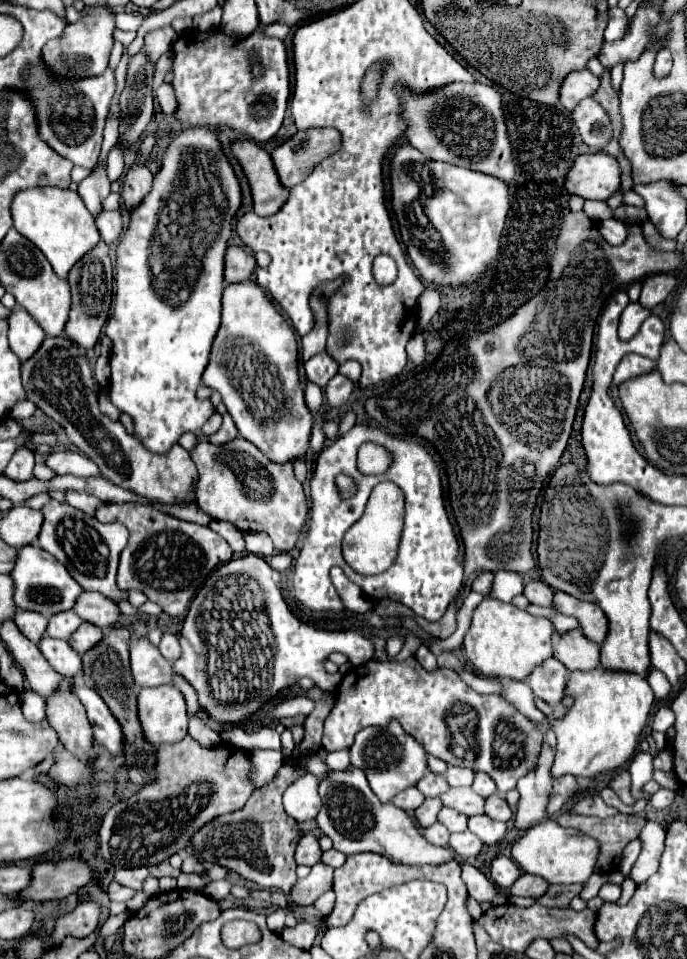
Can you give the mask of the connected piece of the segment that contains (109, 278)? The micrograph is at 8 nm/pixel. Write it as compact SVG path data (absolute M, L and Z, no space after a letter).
M99 242L93 250L89 250L69 272L67 278L71 286L71 312L69 320L65 324L65 334L77 342L83 350L89 350L95 346L101 328L105 320L109 318L109 308L111 308L111 296L113 296L113 266L109 258L109 248Z

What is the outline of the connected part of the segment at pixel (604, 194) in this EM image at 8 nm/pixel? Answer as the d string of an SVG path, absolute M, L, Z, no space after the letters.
M603 152L581 154L565 174L565 190L581 198L607 200L619 190L619 164Z

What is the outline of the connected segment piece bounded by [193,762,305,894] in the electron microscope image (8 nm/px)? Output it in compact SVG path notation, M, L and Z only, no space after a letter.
M297 762L285 764L283 770L279 770L279 778L275 778L271 786L253 792L241 810L223 818L215 818L211 826L203 826L203 830L199 830L199 834L195 834L193 838L193 848L205 862L221 864L241 874L243 878L257 882L263 888L279 888L281 892L289 894L297 882L297 864L293 860L293 852L295 842L299 840L299 830L297 822L285 814L281 796L289 784L303 776L303 772L303 766Z

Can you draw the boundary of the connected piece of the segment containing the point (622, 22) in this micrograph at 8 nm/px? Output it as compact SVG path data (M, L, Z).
M621 8L609 10L609 24L605 28L605 40L619 40L627 32L627 16Z

